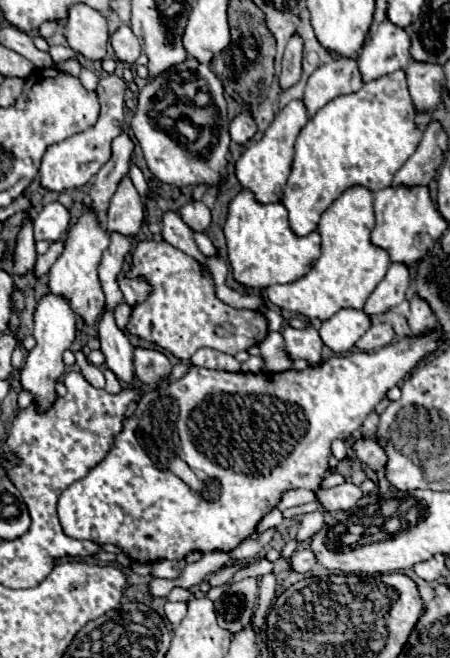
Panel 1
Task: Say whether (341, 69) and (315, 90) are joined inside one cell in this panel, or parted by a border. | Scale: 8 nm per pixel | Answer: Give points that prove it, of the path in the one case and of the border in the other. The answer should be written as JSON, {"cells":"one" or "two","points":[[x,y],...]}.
{"cells":"one","points":[[324,73]]}

